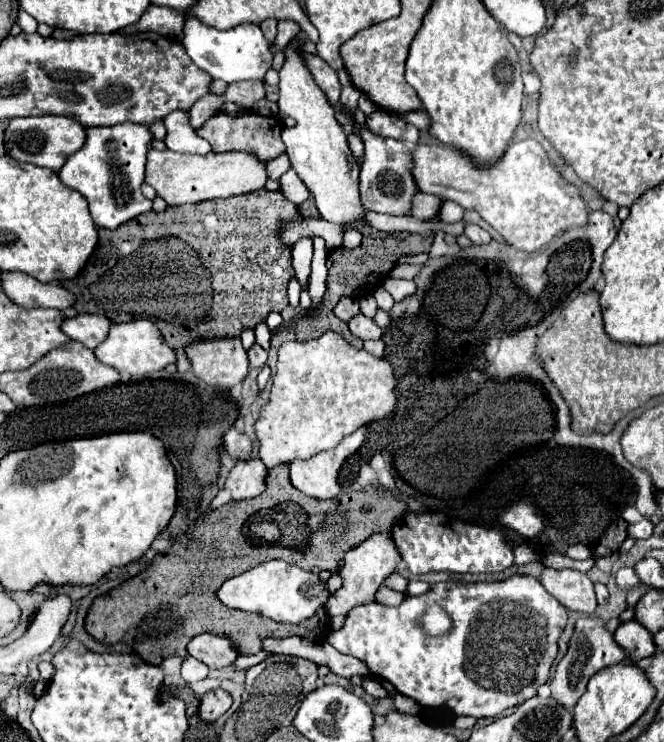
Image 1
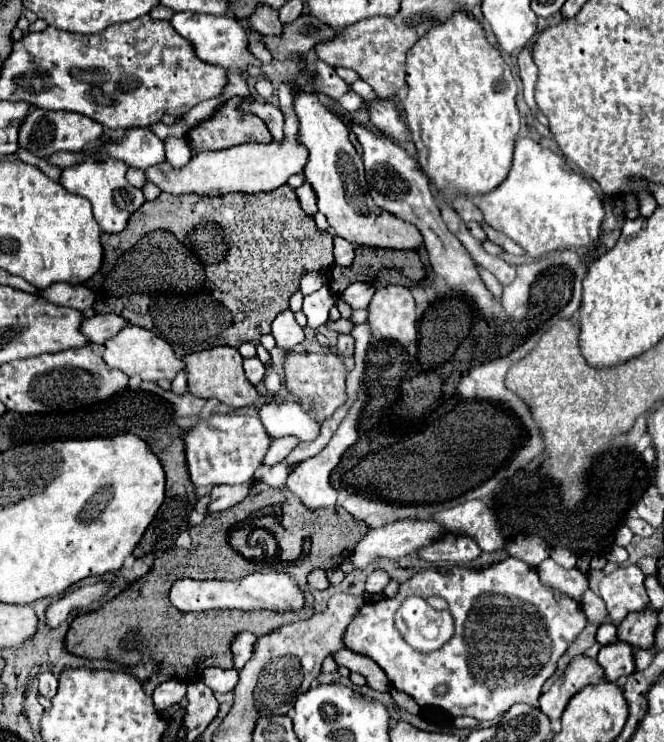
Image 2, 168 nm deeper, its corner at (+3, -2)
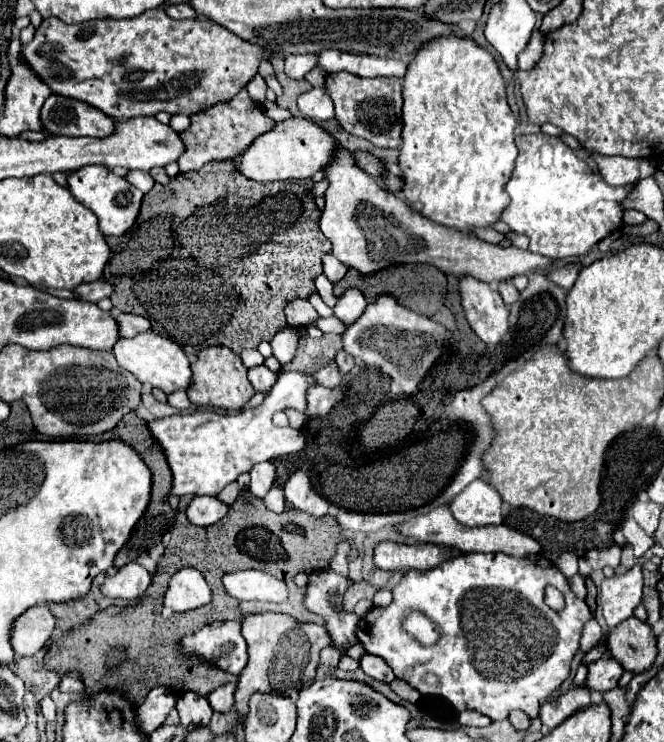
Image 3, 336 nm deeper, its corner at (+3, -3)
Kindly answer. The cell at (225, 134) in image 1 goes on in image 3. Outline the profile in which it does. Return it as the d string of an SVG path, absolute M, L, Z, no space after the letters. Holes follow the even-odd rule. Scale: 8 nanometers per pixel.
M241 90L231 102L221 102L217 106L211 106L209 110L191 116L191 128L181 134L181 140L185 144L185 152L177 160L181 174L199 170L207 162L237 158L257 136L273 128L275 122L261 112L261 104L257 104L247 90Z

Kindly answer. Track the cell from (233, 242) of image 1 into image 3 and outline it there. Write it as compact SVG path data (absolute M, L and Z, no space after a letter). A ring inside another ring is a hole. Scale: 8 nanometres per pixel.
M233 160L209 162L207 166L203 166L197 172L179 174L179 176L171 178L169 186L155 184L153 190L143 196L141 212L139 212L133 228L119 238L111 238L111 236L105 238L111 252L113 252L107 268L121 268L119 276L115 276L115 274L105 276L105 280L115 286L115 290L111 294L113 306L121 308L121 312L133 312L133 314L145 316L157 334L179 344L183 348L183 352L191 358L195 358L197 352L207 348L207 346L227 346L235 354L239 354L245 348L257 348L259 342L263 342L263 340L269 342L277 334L277 330L281 330L287 324L285 312L283 312L285 304L293 298L307 298L311 292L315 292L313 280L315 280L315 276L319 276L323 272L321 258L323 258L323 254L327 254L331 250L331 242L321 234L321 228L319 228L321 210L315 206L315 200L311 200L309 192L311 190L307 190L307 180L269 182L269 184L247 182L245 178L241 178L241 174L235 172Z

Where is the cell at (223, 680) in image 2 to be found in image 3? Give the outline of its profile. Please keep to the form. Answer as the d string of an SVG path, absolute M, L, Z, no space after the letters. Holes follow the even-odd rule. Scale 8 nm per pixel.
M223 684L215 690L211 690L207 700L213 706L213 710L227 712L227 710L233 708L233 692L235 692L235 684Z

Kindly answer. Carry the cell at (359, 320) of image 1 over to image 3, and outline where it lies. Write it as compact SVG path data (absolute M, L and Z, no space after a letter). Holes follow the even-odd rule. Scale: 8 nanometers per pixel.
M339 350L339 352L337 352L337 356L335 356L335 360L337 360L337 364L339 364L341 374L347 374L347 372L355 366L355 358L353 358L353 356L349 356L345 350Z

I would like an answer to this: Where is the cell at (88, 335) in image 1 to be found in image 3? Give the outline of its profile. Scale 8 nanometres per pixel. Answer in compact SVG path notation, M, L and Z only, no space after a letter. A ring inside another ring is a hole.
M115 314L115 320L117 320L117 326L119 326L119 334L123 338L133 338L135 334L151 328L147 318L135 316L135 314Z

